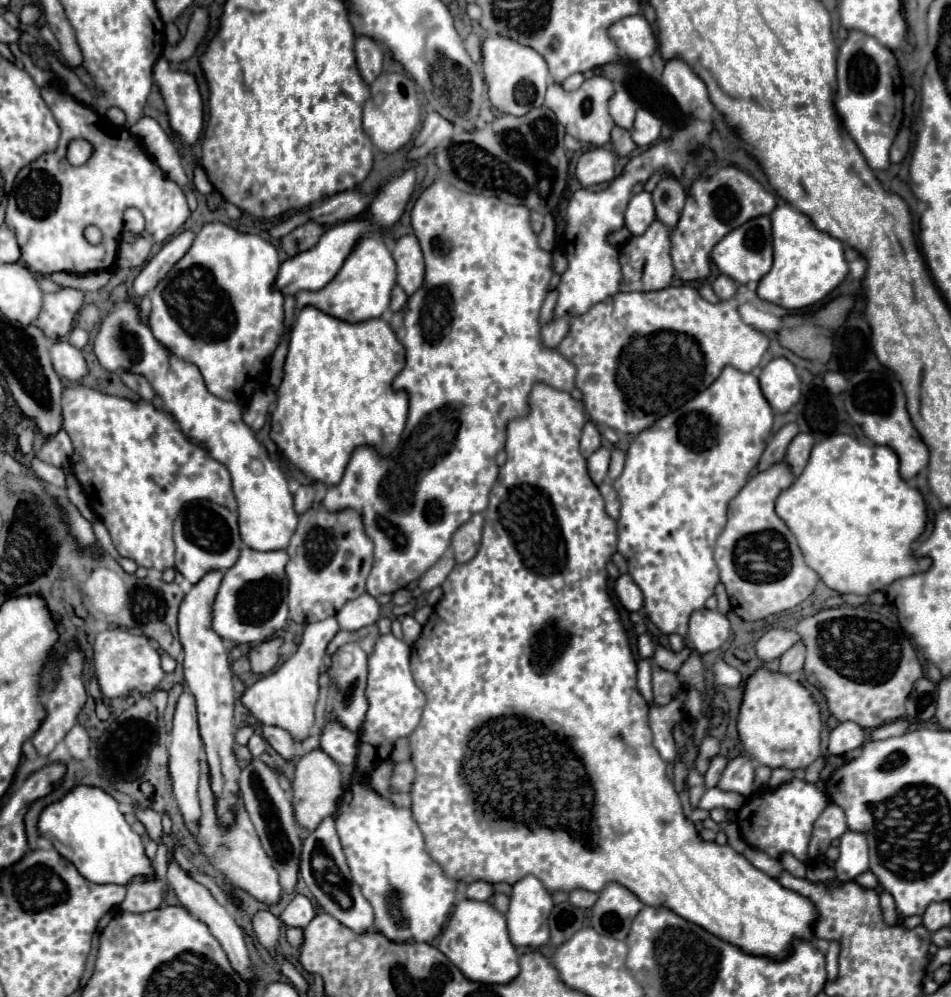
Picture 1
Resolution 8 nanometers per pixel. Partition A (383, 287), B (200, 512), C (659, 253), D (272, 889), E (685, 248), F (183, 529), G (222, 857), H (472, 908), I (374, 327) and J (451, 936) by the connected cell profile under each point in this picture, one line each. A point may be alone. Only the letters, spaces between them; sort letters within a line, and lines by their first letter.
A
B F
C
D G
E
H J
I

